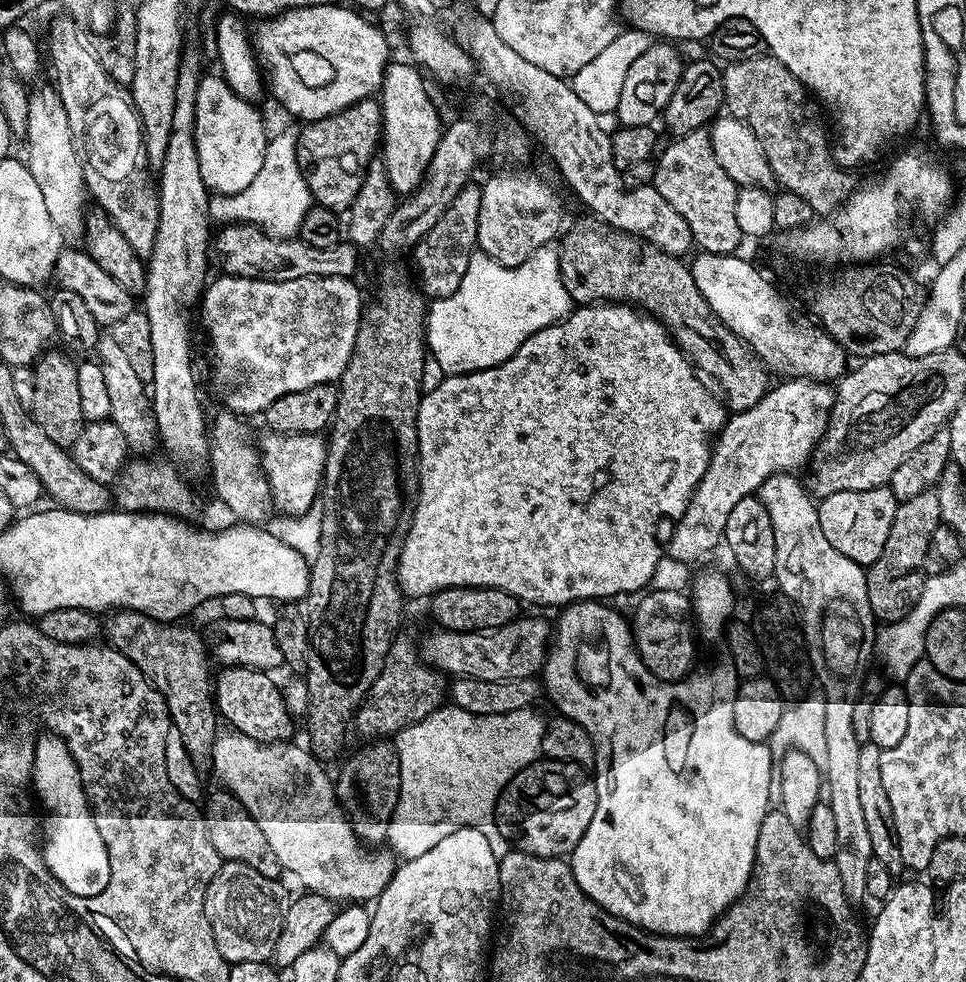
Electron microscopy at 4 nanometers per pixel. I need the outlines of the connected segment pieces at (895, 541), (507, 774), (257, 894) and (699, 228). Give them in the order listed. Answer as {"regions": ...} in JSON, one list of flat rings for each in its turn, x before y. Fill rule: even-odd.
{"regions":[[[932,490,914,494,914,498,897,503,886,546,873,564,866,568,870,606,877,621,902,619,918,602,926,577,926,550,930,550,930,538,934,538,934,530,942,527,941,514,939,498]],[[441,706,426,718,422,718,422,722,411,724,408,728,403,728,394,740,396,753,398,754,398,762,400,763,400,797,398,798,396,812,392,815,392,821,388,827,387,843,390,845,391,851,395,853,397,857,403,858,404,860,413,860,422,854,426,854,426,850,434,850,434,846,438,846,448,834,454,834,454,830,458,830,459,828,473,828,474,830,482,830,482,834,486,834,486,838,490,842,490,846,494,850,496,857,505,856,505,854,510,851,510,842,500,833,500,827,496,825,496,799,500,797,500,793,503,792,505,786,509,784,523,768,541,759,542,753,540,747,542,746,542,734,544,733,545,723,545,717,540,717,539,714,536,713,536,710,532,708,514,710,514,714,479,716,478,714,470,714,470,710,462,710,455,706]],[[225,861,204,895,204,913,210,922,219,953,229,964,264,962,273,959,290,898,281,885,242,863]],[[707,131,691,132,673,139,673,144,660,156,656,164,656,173,651,183,666,198,682,218,686,218,686,226,690,226,690,234,695,247,700,252,713,252,726,256,737,251,740,240,745,239,744,232,738,226,738,217,734,211,734,202,738,186,718,166,718,158,714,158,714,146,711,135]]]}

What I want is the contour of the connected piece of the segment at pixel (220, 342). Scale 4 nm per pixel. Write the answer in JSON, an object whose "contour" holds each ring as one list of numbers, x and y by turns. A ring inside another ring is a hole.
{"contour":[[220,274,202,293,204,328,212,339,212,380,224,399,223,407,249,418,262,414,270,402,282,394,294,394,319,384,335,385,344,375,356,345,362,315,362,293,354,280,346,277,255,280,249,276]]}

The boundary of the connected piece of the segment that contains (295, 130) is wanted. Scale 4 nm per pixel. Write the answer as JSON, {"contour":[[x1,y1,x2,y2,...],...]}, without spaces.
{"contour":[[294,122,268,141,264,163,252,182,232,195,211,195,208,202,209,217,218,224,243,224,259,226,267,236,276,239,293,239,298,233,302,218,314,201,306,186,305,176,297,162,297,142,301,127]]}

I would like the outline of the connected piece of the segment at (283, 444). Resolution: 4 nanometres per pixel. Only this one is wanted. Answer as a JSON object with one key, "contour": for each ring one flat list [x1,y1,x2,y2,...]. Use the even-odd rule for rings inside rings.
{"contour":[[269,431,267,435,261,440,259,437,258,451,260,466,272,491,272,503,289,517,303,516,317,503,318,493,322,488,324,463,328,457,325,437,315,432,282,436,279,432]]}

